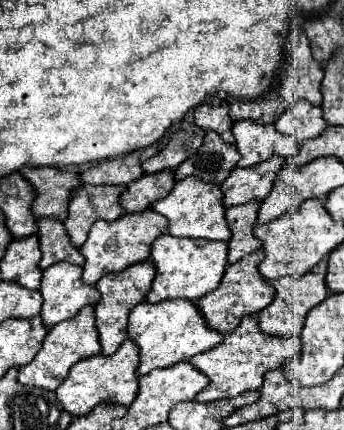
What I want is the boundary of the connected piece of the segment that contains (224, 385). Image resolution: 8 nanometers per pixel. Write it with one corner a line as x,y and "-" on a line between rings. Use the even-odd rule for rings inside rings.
244,316
242,322
224,336
224,342
216,348
194,356
190,362
210,378
210,384
196,394
198,402
212,402
220,398
232,398
248,390
258,390
264,382
264,374
278,370
282,362
298,356
302,350
300,336
268,336
260,330
256,316

